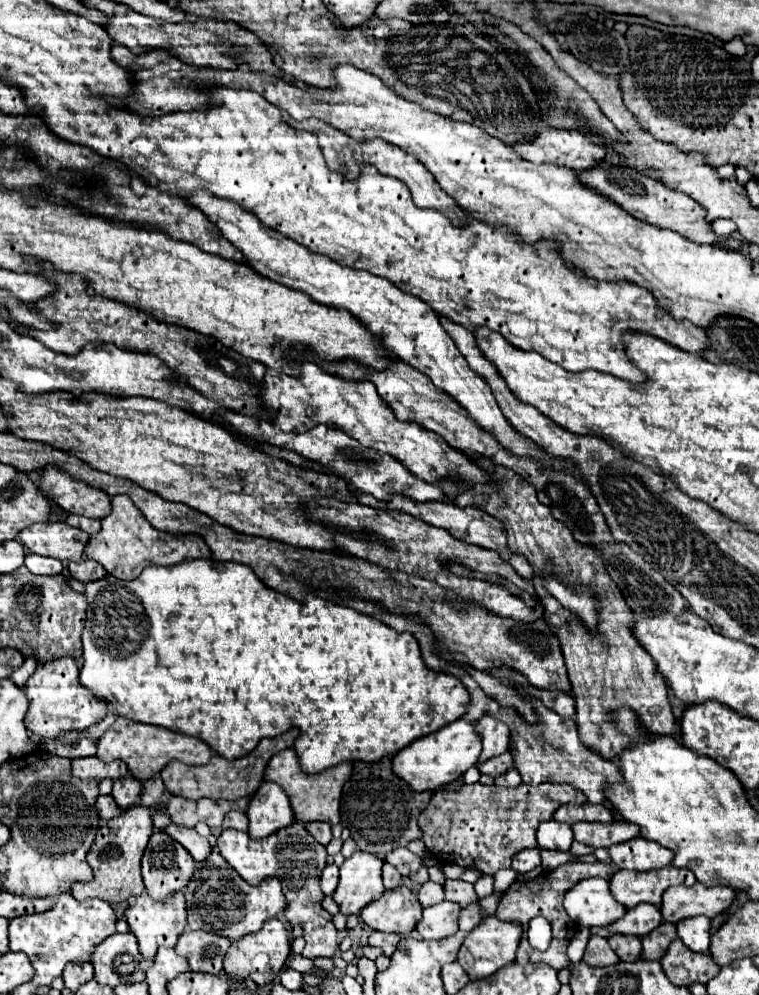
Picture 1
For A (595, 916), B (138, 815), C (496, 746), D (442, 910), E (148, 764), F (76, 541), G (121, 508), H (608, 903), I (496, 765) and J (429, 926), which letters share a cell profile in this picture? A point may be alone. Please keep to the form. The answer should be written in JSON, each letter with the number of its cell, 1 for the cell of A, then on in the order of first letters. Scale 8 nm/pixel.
{"A":1,"B":2,"C":3,"D":4,"E":5,"F":6,"G":7,"H":1,"I":8,"J":4}

